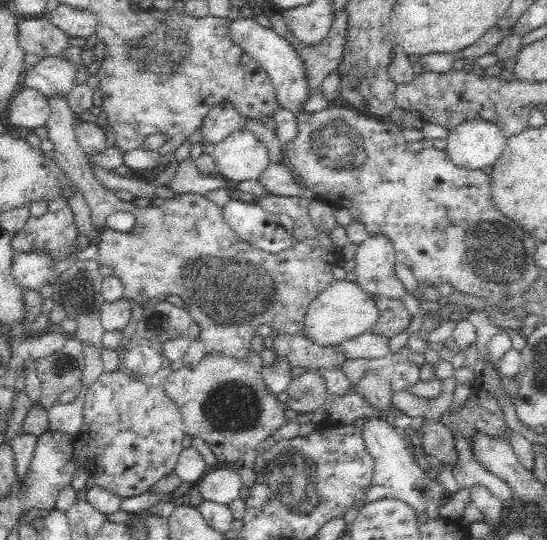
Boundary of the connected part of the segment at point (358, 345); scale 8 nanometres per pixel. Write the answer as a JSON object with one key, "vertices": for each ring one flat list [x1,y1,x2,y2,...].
{"vertices":[[366,331,360,336,344,340,336,345,340,353,344,353,349,359,379,359,387,356,390,350,388,343,389,338]]}

